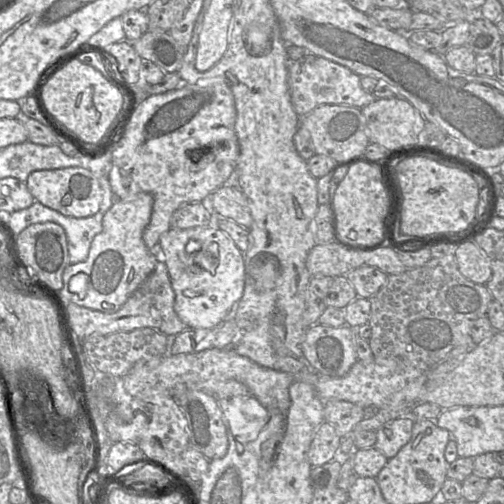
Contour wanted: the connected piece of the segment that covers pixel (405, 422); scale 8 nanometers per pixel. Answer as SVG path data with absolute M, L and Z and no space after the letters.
M402 416L386 423L376 431L374 447L388 459L393 458L408 443L412 436L414 421L409 416Z

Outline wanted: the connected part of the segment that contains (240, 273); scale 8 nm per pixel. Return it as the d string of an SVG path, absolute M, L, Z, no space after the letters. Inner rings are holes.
M217 226L180 229L171 227L163 233L155 250L168 269L175 292L174 310L178 317L193 330L210 330L231 317L234 308L244 293L244 252L239 250L229 235ZM189 240L200 243L217 243L218 258L200 250L188 254L185 250Z

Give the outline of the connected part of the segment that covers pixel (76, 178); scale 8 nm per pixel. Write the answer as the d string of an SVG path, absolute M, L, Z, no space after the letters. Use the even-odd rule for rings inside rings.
M83 167L33 171L28 176L26 185L35 201L68 217L93 216L99 211L102 202L102 191L97 178Z

